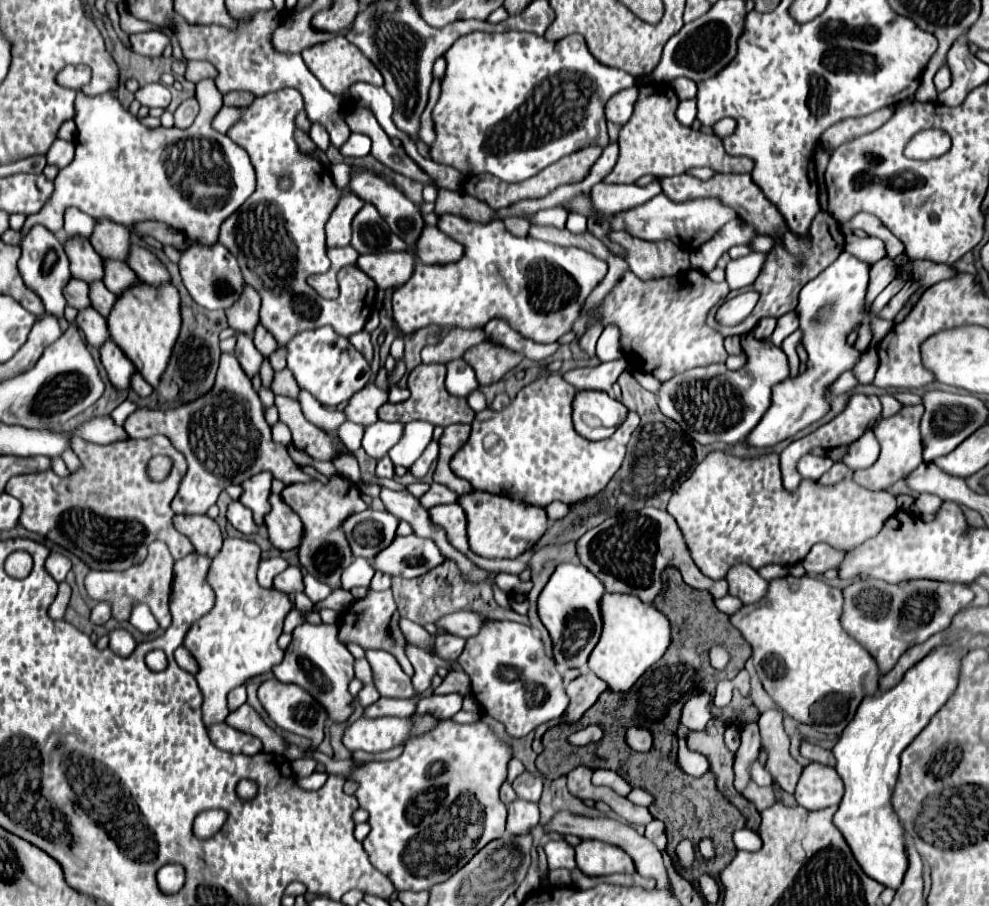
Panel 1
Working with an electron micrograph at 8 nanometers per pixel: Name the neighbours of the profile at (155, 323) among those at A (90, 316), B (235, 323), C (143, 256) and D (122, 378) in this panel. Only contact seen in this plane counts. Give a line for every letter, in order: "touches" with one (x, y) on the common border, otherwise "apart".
A: touches (108, 328)
B: apart
C: touches (153, 286)
D: touches (124, 354)

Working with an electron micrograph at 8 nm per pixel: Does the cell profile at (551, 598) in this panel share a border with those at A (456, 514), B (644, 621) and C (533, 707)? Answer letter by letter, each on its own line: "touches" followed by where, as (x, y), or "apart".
A: apart
B: touches (601, 629)
C: touches (556, 665)

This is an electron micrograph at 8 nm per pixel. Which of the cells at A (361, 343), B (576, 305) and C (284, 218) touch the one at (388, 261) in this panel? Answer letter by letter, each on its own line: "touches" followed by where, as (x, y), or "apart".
A: apart
B: touches (410, 277)
C: touches (367, 275)

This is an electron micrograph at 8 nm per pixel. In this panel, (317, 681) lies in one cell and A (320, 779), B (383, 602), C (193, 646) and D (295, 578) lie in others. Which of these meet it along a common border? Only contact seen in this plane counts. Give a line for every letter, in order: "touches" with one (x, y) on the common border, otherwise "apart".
A: apart
B: touches (338, 636)
C: touches (279, 662)
D: apart

